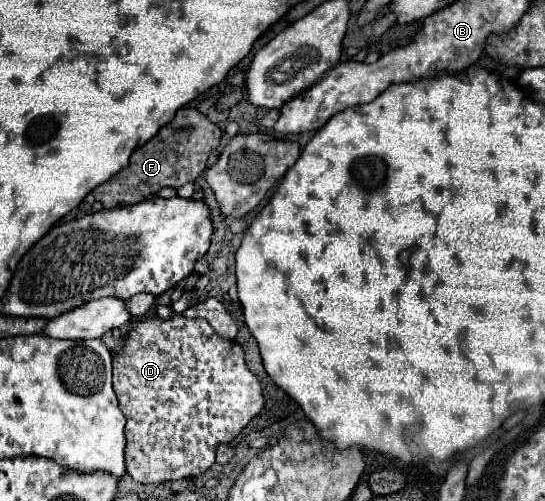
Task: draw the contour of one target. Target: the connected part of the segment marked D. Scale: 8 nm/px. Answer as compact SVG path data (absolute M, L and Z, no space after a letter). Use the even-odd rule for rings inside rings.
M183 315L167 321L145 319L131 329L123 351L113 359L113 389L127 419L125 465L137 483L199 477L215 463L215 447L235 439L263 409L261 385L247 369L243 349L235 341L219 337L205 319L185 319Z

